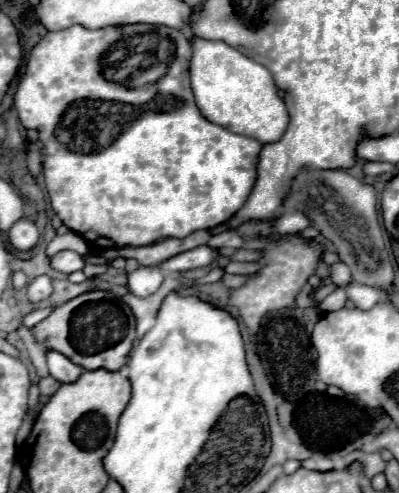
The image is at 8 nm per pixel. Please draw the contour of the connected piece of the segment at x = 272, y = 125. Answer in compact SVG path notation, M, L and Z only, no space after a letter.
M204 38L192 42L190 82L202 116L230 132L256 138L260 144L272 144L280 140L284 128L288 128L288 110L278 96L272 74L236 48L228 48L224 42Z

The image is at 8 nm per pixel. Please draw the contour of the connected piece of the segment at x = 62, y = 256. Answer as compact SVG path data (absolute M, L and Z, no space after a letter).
M62 250L62 252L58 252L58 254L50 260L50 264L52 264L54 270L60 270L60 272L70 274L70 272L82 270L86 262L84 262L84 258L82 258L80 254L76 254L76 252L72 252L72 250Z

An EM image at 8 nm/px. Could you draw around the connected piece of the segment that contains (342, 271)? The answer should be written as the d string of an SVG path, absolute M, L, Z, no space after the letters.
M338 262L332 266L332 282L336 286L348 286L352 282L352 274L350 274L350 268L344 264L344 262Z

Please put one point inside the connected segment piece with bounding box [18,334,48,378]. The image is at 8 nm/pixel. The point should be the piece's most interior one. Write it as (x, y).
(37, 355)

